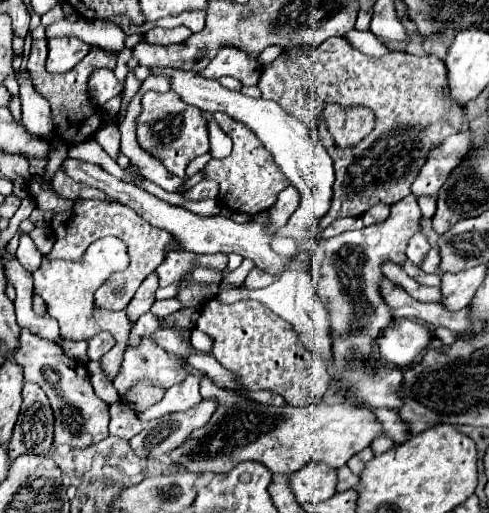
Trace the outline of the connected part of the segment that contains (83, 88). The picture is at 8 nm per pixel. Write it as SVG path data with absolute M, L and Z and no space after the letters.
M45 39L33 41L31 55L29 55L29 61L27 61L27 71L31 73L31 81L33 81L35 91L51 103L51 119L55 123L55 133L65 143L73 143L73 145L83 143L87 139L93 139L97 135L97 131L101 129L105 117L103 117L103 109L99 109L97 105L91 103L89 91L87 91L87 81L89 81L89 75L95 69L101 69L101 67L115 69L115 57L103 47L92 46L89 54L63 75L51 75L45 69L45 57L47 57L47 41Z

